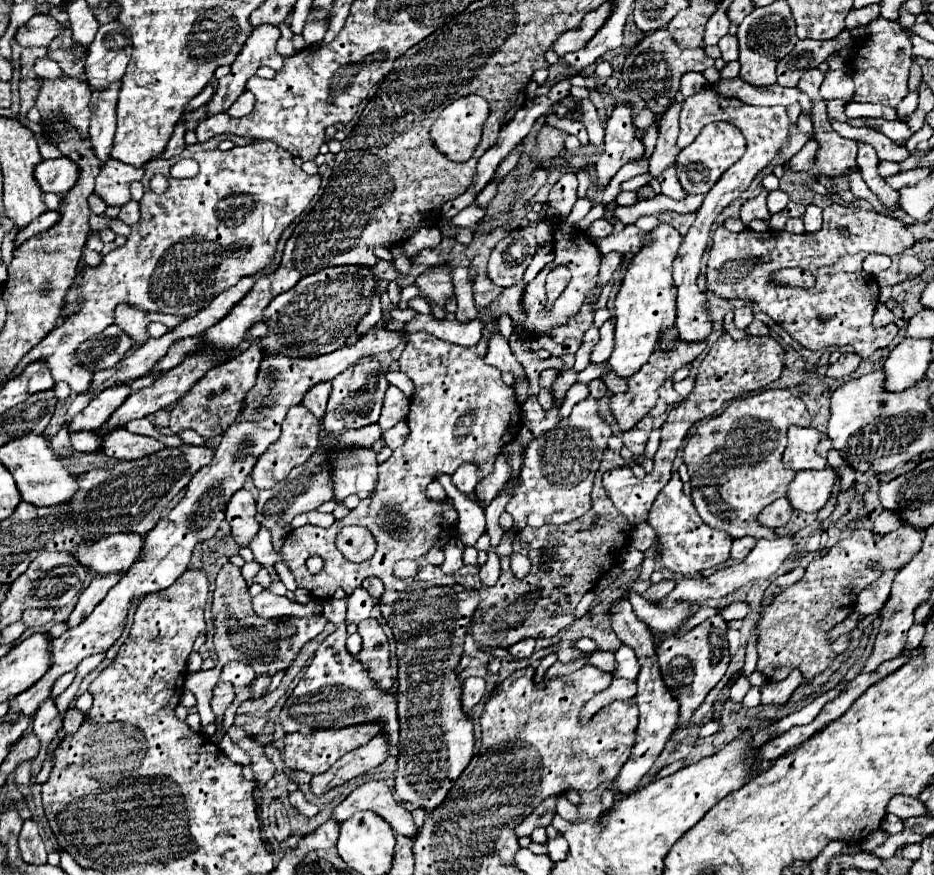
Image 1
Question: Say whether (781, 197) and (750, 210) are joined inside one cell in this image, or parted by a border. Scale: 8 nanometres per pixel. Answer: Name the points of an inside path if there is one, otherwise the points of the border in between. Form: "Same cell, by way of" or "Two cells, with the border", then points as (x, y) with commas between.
Two cells, with the border (768, 192), (766, 197), (766, 203), (771, 215)

